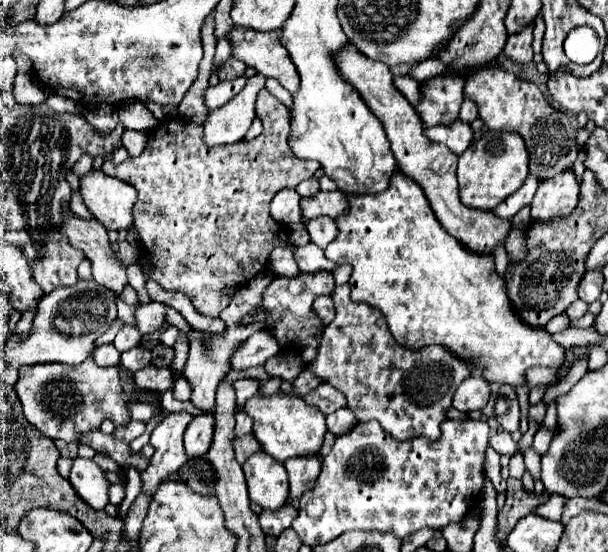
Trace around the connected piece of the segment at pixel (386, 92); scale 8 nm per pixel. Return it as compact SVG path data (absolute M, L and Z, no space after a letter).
M348 45L348 49L340 53L340 75L350 85L354 85L354 89L362 95L362 99L372 109L372 113L382 121L386 135L392 143L392 153L396 157L398 169L422 187L444 231L452 235L460 245L464 245L464 249L478 255L492 255L500 245L504 245L512 231L512 223L496 217L494 213L480 213L480 209L468 209L460 205L458 181L456 181L458 157L448 147L436 145L428 137L424 137L422 121L418 113L414 111L414 107L408 103L408 99L402 93L396 93L396 89L392 89L392 73L388 65L368 61L368 57L364 57L362 53L356 53L356 49Z

